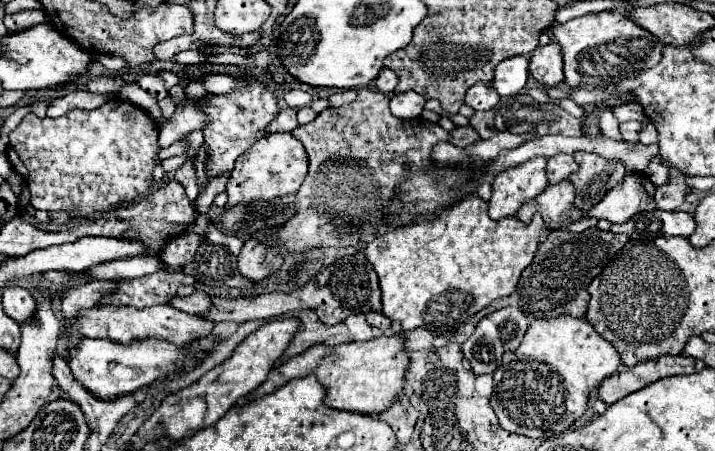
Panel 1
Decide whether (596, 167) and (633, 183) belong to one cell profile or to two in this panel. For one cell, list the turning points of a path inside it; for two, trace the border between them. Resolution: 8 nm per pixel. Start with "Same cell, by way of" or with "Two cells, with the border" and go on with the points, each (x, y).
Two cells, with the border (585, 213), (589, 212), (591, 207), (599, 203), (613, 187), (622, 183), (626, 172)

